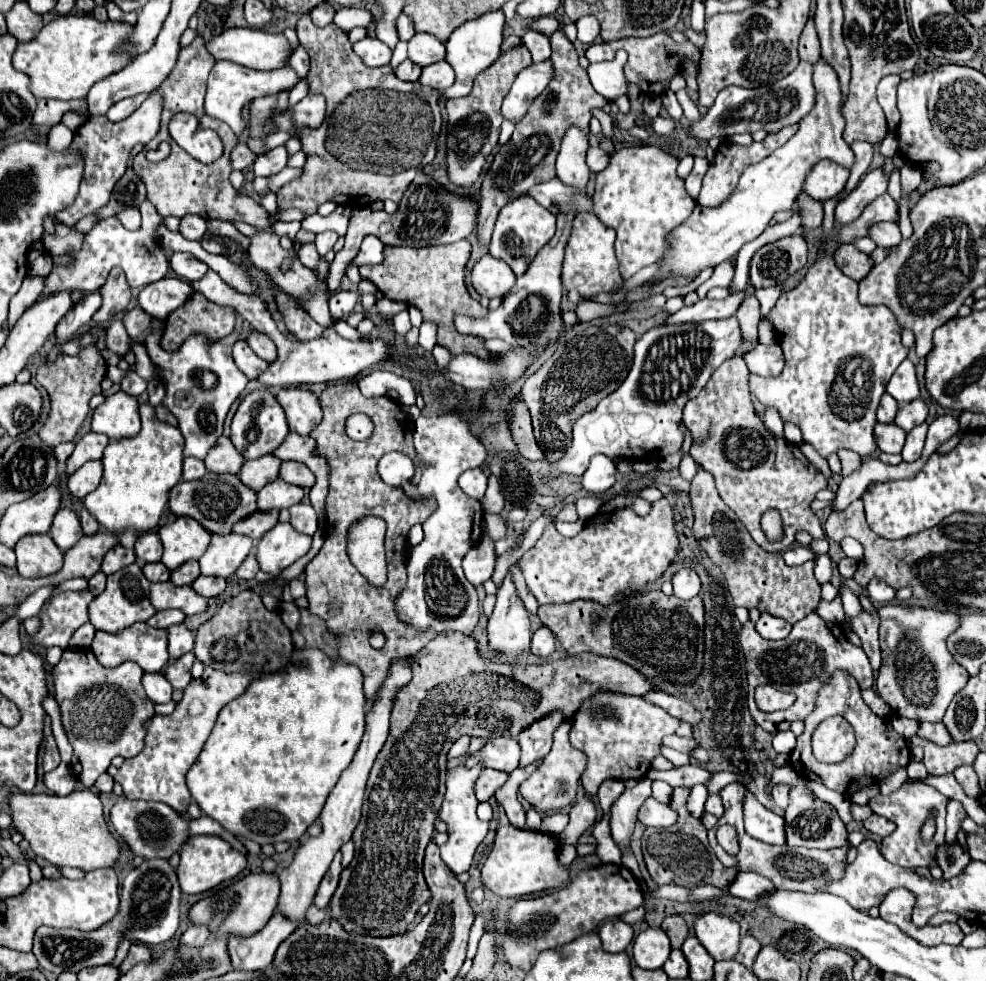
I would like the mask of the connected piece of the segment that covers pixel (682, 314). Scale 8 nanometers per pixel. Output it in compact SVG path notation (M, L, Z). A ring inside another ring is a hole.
M745 292L731 294L725 300L703 298L693 306L683 306L679 312L669 314L669 318L663 324L685 324L685 322L705 322L705 320L717 320L717 318L729 318L737 312L743 298L745 298Z

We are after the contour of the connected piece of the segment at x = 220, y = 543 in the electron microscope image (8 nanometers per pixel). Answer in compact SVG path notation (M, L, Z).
M233 532L227 536L213 534L207 552L199 558L201 574L229 578L249 556L251 548L253 548L253 540L241 534L233 534Z

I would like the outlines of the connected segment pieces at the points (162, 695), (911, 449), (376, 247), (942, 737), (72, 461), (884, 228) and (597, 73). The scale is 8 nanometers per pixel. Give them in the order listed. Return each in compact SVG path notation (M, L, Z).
M161 672L145 674L145 676L143 676L143 688L145 688L147 696L149 696L155 704L163 704L163 702L169 702L169 700L171 700L173 686L169 684L169 680L167 680Z
M919 424L907 434L907 442L905 442L905 448L901 452L905 462L915 462L921 456L925 434L927 434L927 424Z
M371 234L365 236L363 244L361 244L361 250L355 256L353 264L363 266L363 264L379 264L379 262L383 262L383 248L385 246L377 236L371 236Z
M929 722L919 724L917 736L927 740L927 742L935 742L939 746L947 746L951 742L951 736L949 736L949 732L945 730L945 726L941 722L937 722L937 724L929 724Z
M87 432L75 446L73 454L67 458L65 466L67 466L67 474L73 474L75 470L79 470L81 464L89 462L89 460L99 460L103 456L103 450L107 448L109 438L105 434L95 434L95 432Z
M879 222L869 226L869 238L881 248L891 248L901 242L901 230L895 222Z
M621 49L611 62L589 64L589 68L587 68L587 74L591 78L593 88L601 96L605 96L607 100L613 100L621 94L627 94L627 80L623 76L623 67L627 58L627 52Z

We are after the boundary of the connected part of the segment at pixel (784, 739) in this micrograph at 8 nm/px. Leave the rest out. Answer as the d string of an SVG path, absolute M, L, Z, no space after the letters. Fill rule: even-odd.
M791 730L775 734L775 738L773 738L773 748L775 748L775 752L779 752L779 754L789 754L789 752L795 748L795 734L793 734Z

